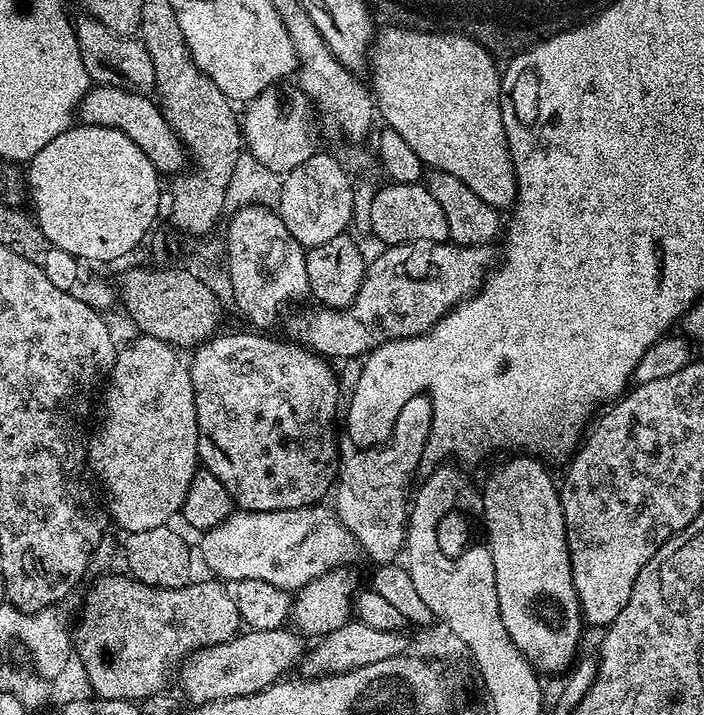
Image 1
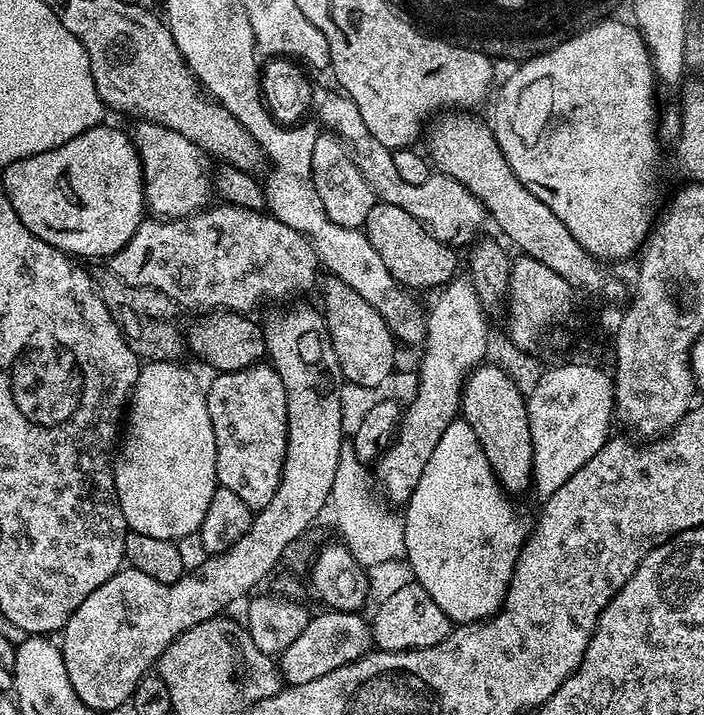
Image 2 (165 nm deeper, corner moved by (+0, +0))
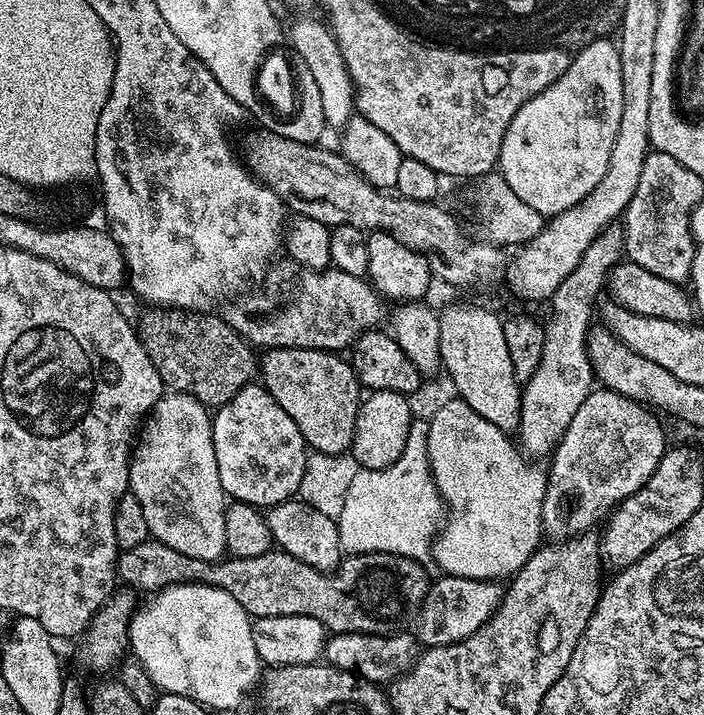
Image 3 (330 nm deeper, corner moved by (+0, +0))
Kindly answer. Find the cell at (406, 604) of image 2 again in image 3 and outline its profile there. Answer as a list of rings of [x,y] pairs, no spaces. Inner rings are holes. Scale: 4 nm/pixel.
[[[447,574],[439,578],[441,580],[431,581],[428,597],[424,599],[418,617],[419,643],[434,648],[470,638],[474,630],[481,628],[496,613],[506,591],[505,585],[495,580],[471,580]]]

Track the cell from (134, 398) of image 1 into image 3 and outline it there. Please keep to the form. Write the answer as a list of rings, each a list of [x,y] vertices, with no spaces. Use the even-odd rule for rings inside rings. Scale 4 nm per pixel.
[[[169,391],[160,397],[159,402],[153,406],[148,413],[142,427],[138,432],[138,439],[132,449],[132,458],[128,461],[128,487],[130,494],[138,498],[138,503],[142,506],[142,515],[146,518],[146,526],[151,539],[161,540],[166,546],[178,550],[178,554],[186,554],[190,558],[202,558],[203,560],[218,561],[226,552],[226,497],[222,478],[218,478],[218,458],[214,458],[214,438],[212,437],[212,416],[209,409],[205,408],[202,402],[198,402],[192,396],[187,396],[181,392]]]

